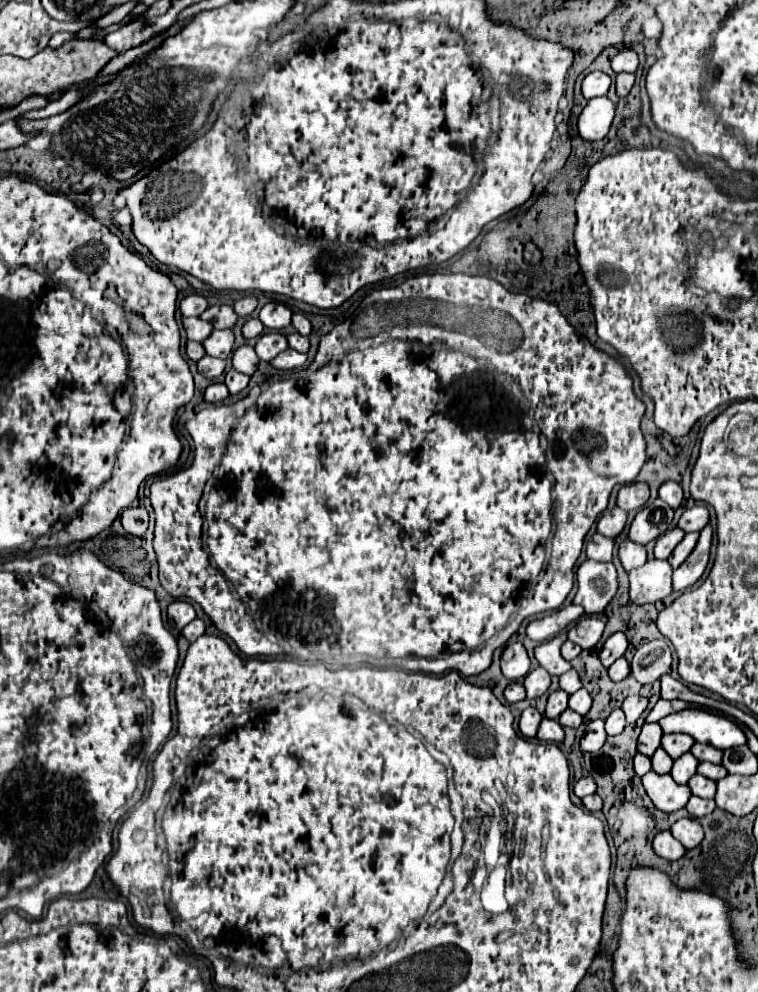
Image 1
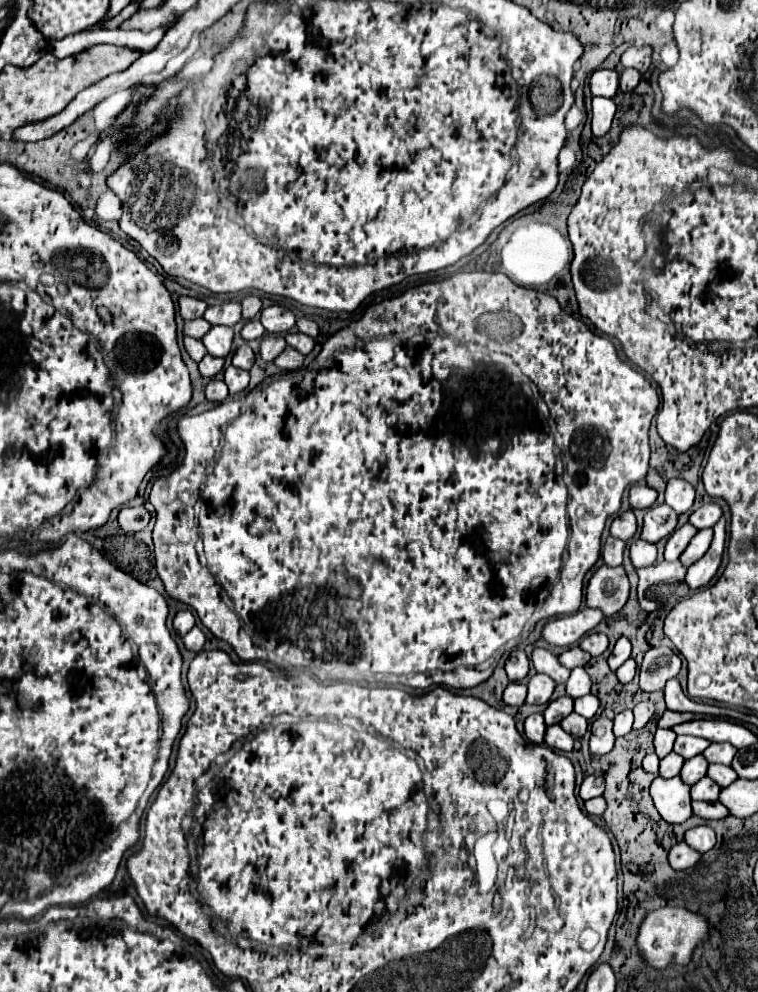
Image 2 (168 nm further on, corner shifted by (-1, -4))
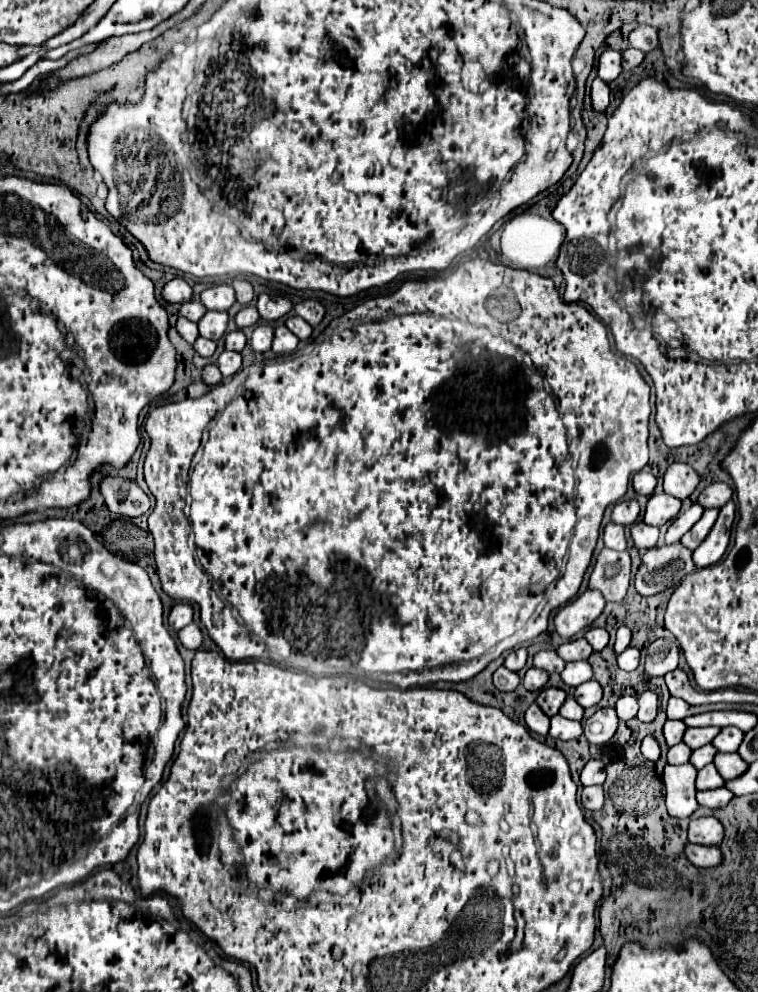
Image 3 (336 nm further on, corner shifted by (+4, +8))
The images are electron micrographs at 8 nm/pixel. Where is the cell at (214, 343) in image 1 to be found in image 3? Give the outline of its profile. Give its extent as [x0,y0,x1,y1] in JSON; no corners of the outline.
[197,312,227,340]

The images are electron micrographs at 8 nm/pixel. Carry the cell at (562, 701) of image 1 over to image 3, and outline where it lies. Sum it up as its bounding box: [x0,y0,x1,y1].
[537,688,567,718]

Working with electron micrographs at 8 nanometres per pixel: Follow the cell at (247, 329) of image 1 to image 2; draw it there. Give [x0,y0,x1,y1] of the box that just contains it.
[242,318,264,342]

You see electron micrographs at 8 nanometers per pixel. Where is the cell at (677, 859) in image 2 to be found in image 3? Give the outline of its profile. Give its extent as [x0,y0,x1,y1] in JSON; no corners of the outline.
[685,844,721,868]

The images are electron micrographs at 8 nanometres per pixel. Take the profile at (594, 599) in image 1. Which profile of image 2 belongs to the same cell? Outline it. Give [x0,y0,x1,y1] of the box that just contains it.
[586,566,630,616]

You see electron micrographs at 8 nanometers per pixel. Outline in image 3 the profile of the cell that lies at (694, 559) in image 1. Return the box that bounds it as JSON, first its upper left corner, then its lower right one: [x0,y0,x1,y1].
[693,500,735,568]

